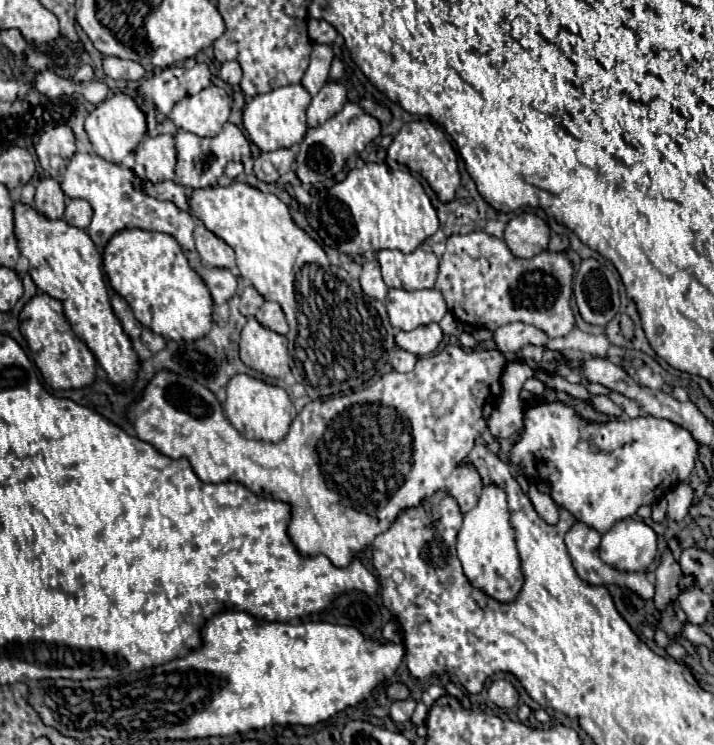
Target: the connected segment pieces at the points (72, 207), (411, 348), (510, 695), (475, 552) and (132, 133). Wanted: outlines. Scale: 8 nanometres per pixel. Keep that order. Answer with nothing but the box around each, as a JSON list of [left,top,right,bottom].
[[65,199,93,229],[395,323,443,357],[487,679,517,709],[457,487,523,603],[85,93,147,163]]

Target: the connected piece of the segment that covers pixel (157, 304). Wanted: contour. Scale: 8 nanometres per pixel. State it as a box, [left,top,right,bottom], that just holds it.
[103,229,213,341]

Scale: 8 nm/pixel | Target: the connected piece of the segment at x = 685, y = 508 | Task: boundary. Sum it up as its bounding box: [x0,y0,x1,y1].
[667,483,693,521]

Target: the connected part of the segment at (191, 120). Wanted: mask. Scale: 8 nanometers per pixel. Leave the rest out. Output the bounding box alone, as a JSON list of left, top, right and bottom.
[171,87,231,137]

